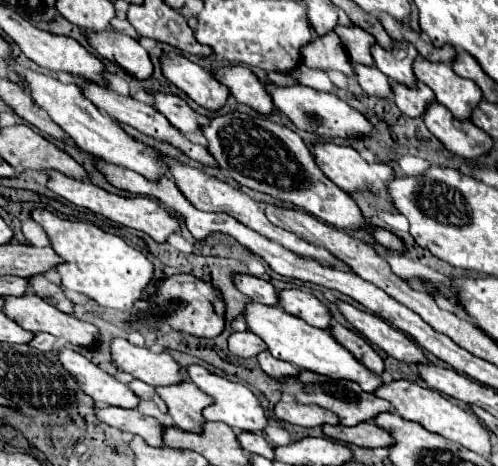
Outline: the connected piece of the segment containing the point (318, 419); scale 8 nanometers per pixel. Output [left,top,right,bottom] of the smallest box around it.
[274,401,340,427]

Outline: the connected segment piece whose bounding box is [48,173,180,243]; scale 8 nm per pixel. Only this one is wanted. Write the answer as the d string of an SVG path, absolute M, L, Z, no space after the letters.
M50 173L48 189L52 189L56 195L64 197L66 201L70 201L70 203L74 203L78 207L90 209L92 213L100 213L100 215L108 217L110 221L114 221L114 223L122 223L124 227L142 231L142 233L150 235L156 243L166 243L166 239L172 233L180 233L180 221L178 221L178 217L174 217L162 205L158 205L156 201L152 201L148 197L122 197L122 195L114 195L114 193L108 193L108 191L96 187L90 181L80 181L80 179L76 181L76 179L66 177L62 173Z

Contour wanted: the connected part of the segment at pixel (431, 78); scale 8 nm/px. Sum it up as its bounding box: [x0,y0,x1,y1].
[412,57,482,119]

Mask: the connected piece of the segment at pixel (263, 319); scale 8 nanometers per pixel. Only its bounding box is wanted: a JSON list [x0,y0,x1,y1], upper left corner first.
[244,303,384,393]

